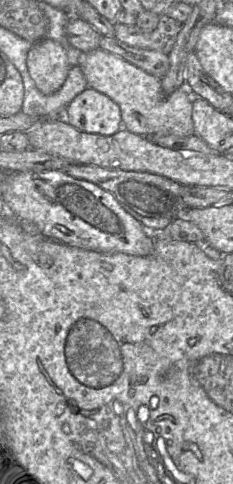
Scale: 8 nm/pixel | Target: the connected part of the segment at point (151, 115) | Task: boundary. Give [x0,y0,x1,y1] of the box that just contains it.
[80,48,194,137]

